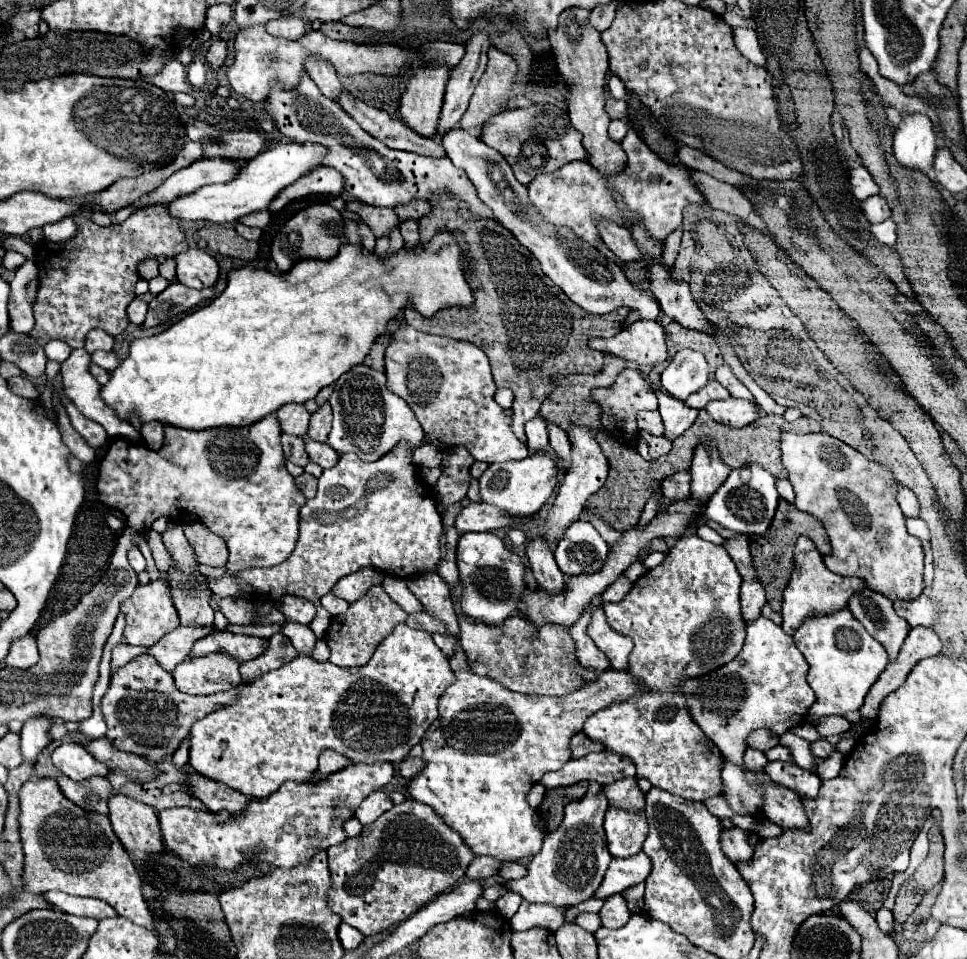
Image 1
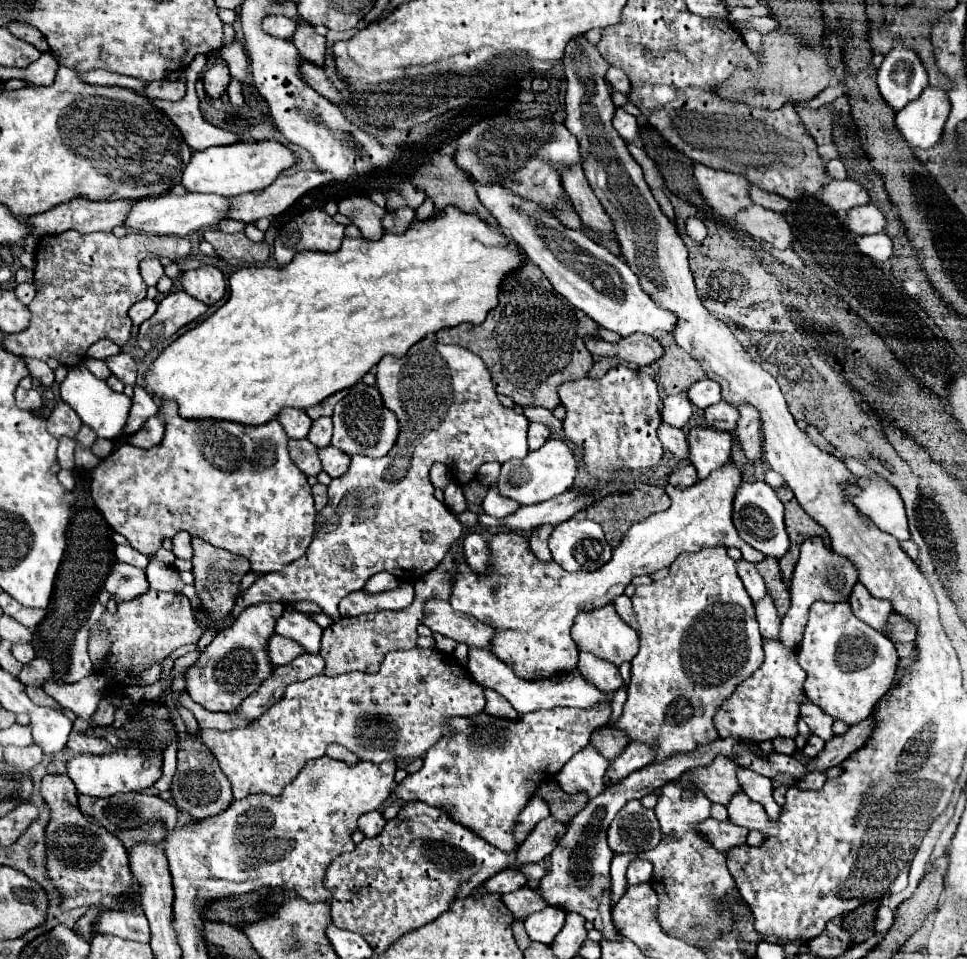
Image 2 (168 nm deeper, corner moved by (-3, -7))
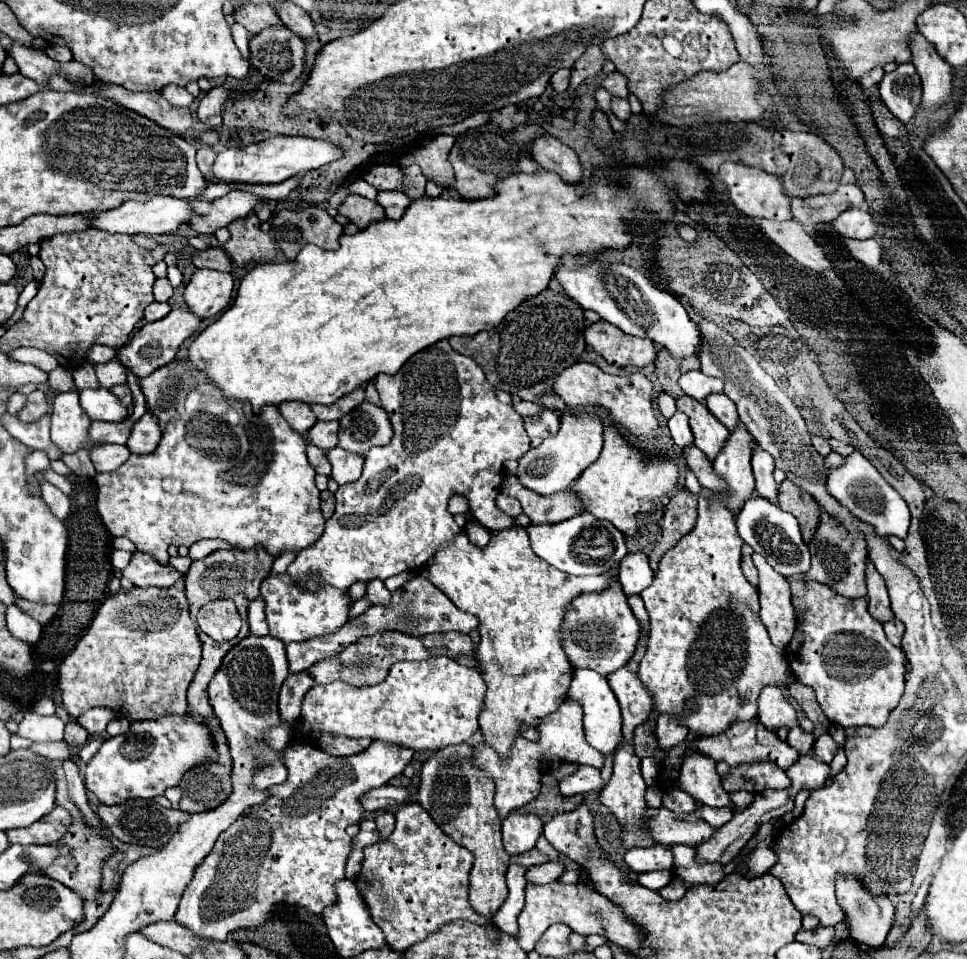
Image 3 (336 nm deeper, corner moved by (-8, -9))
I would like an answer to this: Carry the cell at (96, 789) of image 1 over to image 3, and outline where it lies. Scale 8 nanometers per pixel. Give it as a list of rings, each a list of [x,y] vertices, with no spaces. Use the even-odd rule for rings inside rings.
[[[128,799],[126,803],[120,803],[120,805],[98,805],[96,813],[116,839],[124,843],[150,845],[150,847],[164,847],[172,839],[172,835],[178,831],[178,827],[186,819],[190,819],[186,811],[166,809],[158,805],[156,801],[146,801],[146,799]]]

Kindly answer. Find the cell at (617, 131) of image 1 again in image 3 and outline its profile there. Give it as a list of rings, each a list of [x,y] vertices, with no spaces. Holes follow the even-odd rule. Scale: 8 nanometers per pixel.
[[[612,97],[612,113],[620,119],[620,121],[630,121],[632,111],[630,111],[630,103],[628,99],[620,99],[620,97]]]

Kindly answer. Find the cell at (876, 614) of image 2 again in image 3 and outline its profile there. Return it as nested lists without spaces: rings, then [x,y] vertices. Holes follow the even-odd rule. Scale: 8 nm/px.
[[[870,563],[866,565],[866,587],[868,587],[866,599],[868,599],[868,611],[870,611],[870,615],[876,621],[882,621],[882,623],[890,621],[894,617],[894,613],[890,609],[890,599],[888,599],[888,593],[886,593],[884,579],[876,571],[876,567],[870,565]]]

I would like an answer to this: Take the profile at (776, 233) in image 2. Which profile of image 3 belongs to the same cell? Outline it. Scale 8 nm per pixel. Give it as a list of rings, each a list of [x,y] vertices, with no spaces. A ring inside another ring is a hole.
[[[756,219],[756,223],[774,245],[778,245],[786,255],[796,259],[800,265],[814,271],[832,269],[832,263],[826,259],[822,247],[814,243],[814,239],[804,231],[804,227],[798,221],[790,219],[776,223],[768,219]]]

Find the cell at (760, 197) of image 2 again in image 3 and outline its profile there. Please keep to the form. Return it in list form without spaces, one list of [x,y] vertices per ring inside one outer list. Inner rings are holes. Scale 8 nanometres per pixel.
[[[856,183],[840,185],[830,195],[812,195],[806,199],[792,199],[790,211],[796,221],[802,225],[818,225],[834,221],[842,211],[850,207],[862,207],[864,205],[864,193]]]

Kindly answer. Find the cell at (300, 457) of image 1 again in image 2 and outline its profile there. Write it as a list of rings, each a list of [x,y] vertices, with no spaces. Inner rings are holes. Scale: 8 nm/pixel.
[[[289,439],[289,455],[305,475],[319,475],[321,473],[321,461],[317,457],[317,447],[311,441]]]

